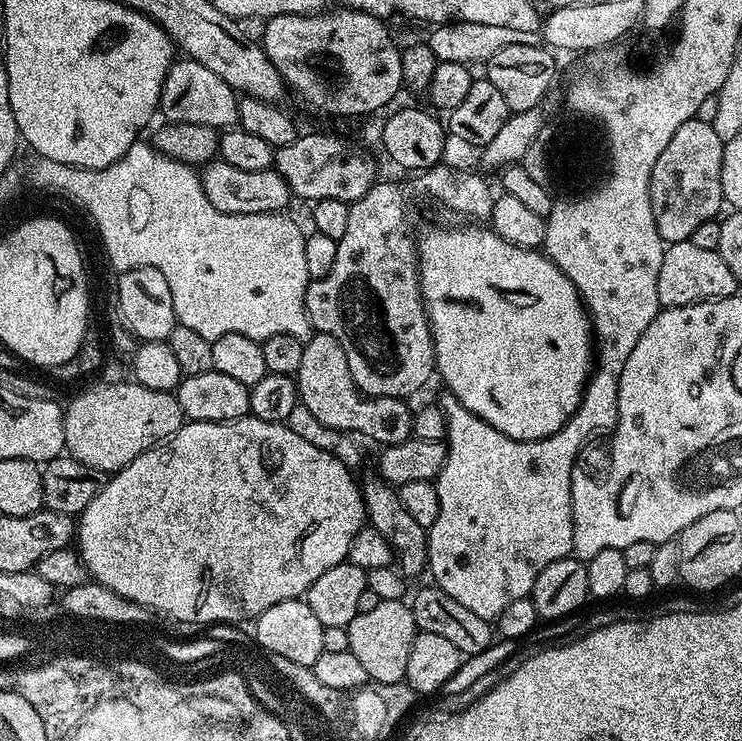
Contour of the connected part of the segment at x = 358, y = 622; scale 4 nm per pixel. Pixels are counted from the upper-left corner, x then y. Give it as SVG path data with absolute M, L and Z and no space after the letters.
M376 600L373 608L365 607L348 623L348 651L362 662L369 681L374 684L398 684L404 680L410 646L417 634L414 614L404 600Z

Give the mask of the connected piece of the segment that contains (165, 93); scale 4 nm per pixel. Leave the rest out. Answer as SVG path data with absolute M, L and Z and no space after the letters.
M180 58L173 63L160 95L159 115L174 123L198 123L217 130L231 128L240 119L241 97L218 74L206 70L198 61Z

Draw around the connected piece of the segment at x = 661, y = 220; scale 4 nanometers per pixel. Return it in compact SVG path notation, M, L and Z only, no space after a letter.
M707 119L687 120L682 122L682 126L678 126L678 134L670 138L670 146L666 146L658 162L654 162L654 170L650 174L650 198L652 208L656 212L658 234L665 245L690 240L694 230L698 230L702 222L715 220L721 215L720 207L725 207L726 204L722 190L722 158L725 143L725 140L718 138L718 130L714 130L714 126Z

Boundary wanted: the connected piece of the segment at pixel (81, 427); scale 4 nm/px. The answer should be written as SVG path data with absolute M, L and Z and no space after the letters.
M135 382L128 384L104 384L101 388L92 388L81 396L73 398L64 408L64 447L67 455L78 462L86 462L86 466L94 466L94 470L105 474L115 474L125 468L138 454L150 450L174 435L185 423L186 417L180 408L175 395L162 390L146 390L146 386Z

